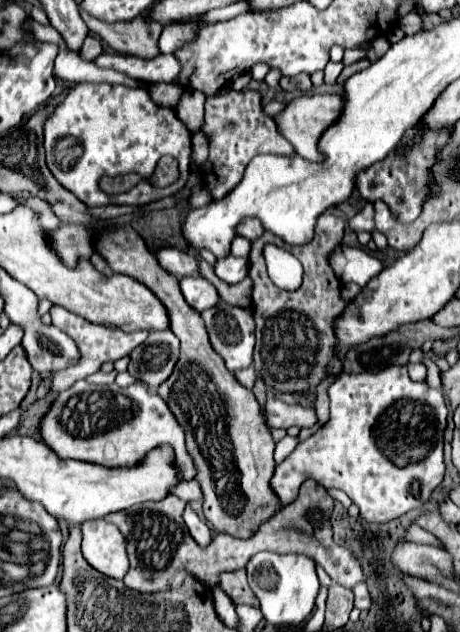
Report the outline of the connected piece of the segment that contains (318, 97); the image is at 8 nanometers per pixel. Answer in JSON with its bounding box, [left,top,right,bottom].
[274,94,342,160]

